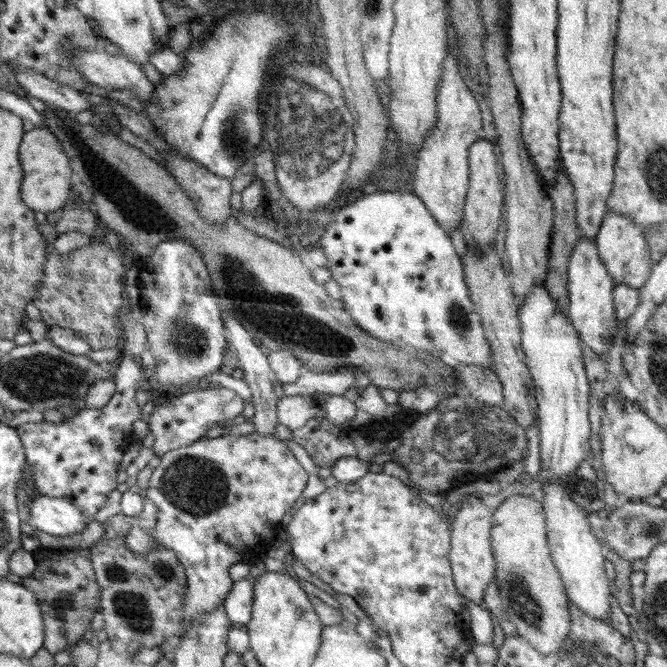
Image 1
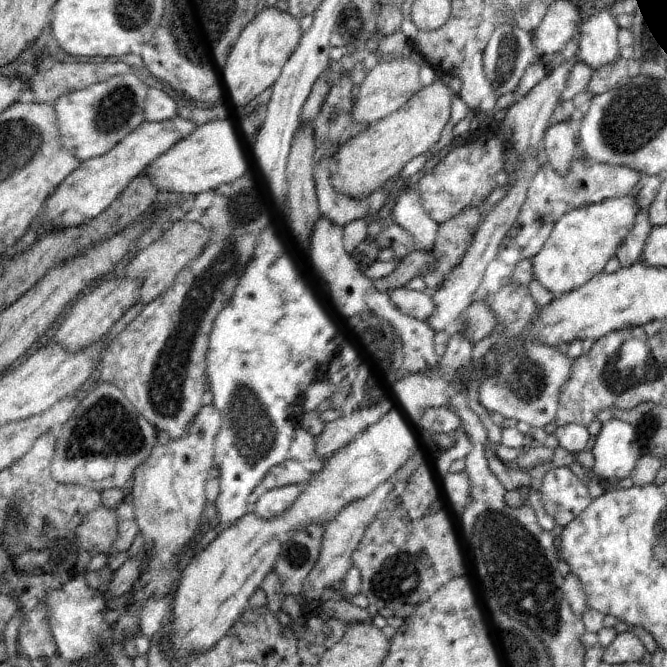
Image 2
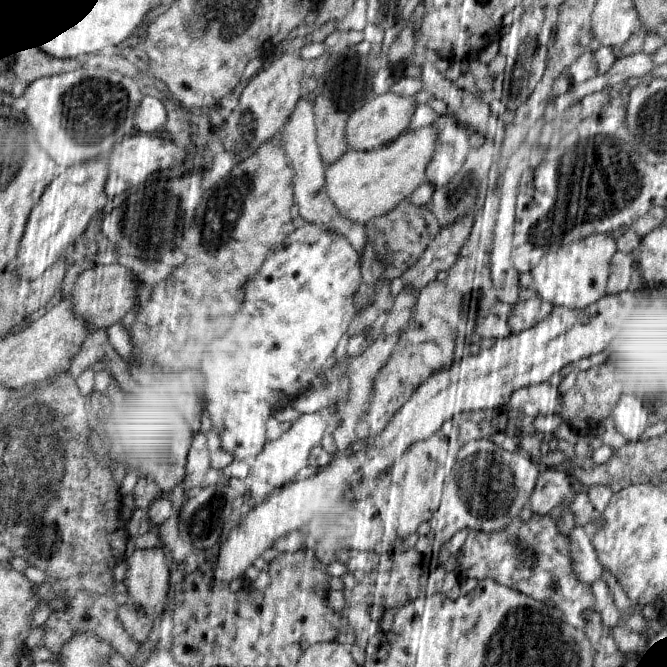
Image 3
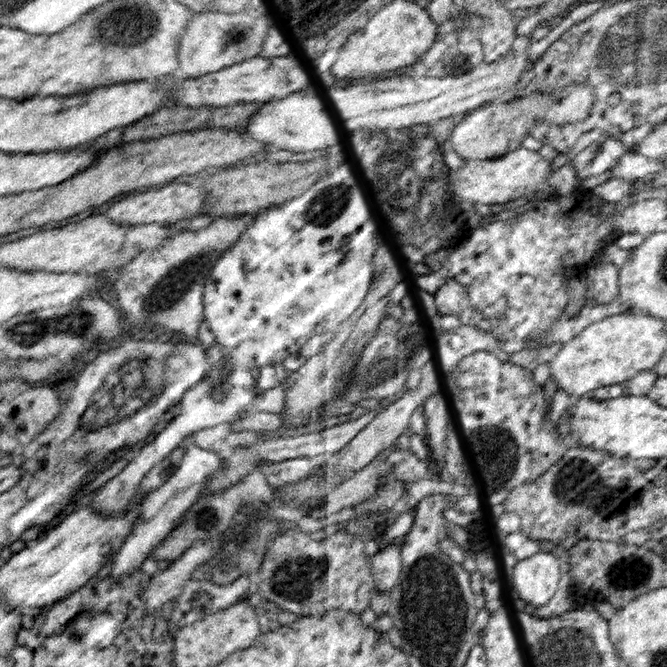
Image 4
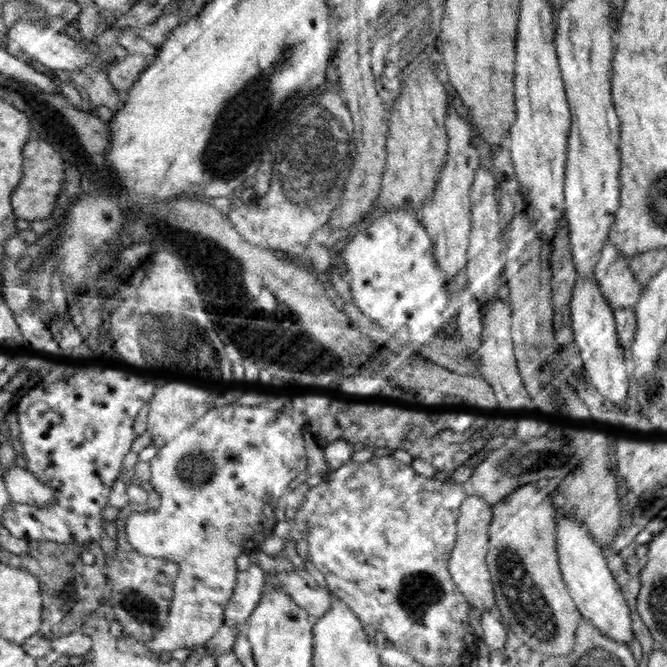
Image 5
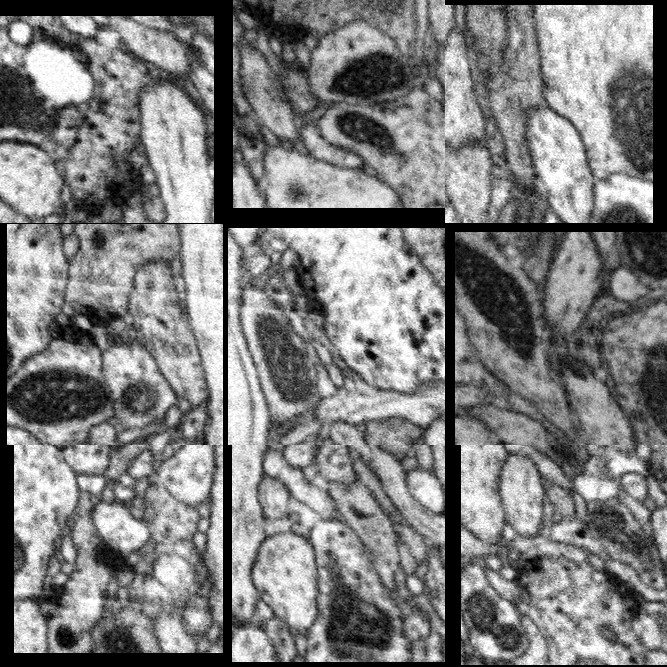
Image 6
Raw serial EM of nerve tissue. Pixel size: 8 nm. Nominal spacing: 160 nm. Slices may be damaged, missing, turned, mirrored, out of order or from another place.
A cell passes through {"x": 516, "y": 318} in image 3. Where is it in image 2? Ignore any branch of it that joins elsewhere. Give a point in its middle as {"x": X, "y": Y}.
{"x": 480, "y": 321}

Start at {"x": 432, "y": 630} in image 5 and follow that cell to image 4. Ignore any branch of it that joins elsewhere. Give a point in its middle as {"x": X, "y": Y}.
{"x": 518, "y": 267}

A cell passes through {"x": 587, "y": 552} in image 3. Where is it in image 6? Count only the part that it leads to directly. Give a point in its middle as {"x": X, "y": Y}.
{"x": 13, "y": 438}

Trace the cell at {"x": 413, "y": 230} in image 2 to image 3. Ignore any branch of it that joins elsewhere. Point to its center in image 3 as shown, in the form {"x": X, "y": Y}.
{"x": 453, "y": 143}

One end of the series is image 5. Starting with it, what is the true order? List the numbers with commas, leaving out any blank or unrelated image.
5, 1, 4, 2, 6, 3

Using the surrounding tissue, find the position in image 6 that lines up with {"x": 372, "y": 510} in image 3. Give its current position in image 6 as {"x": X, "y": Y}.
{"x": 166, "y": 286}

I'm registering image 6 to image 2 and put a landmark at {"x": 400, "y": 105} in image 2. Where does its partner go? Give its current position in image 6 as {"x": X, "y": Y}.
{"x": 511, "y": 518}

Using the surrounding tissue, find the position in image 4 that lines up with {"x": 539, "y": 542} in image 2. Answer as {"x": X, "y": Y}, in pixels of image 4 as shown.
{"x": 474, "y": 599}

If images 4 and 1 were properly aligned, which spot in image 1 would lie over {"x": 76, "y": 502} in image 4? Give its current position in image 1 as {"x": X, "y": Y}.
{"x": 196, "y": 51}

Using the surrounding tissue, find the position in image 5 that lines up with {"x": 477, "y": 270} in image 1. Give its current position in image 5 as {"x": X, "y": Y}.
{"x": 475, "y": 281}

